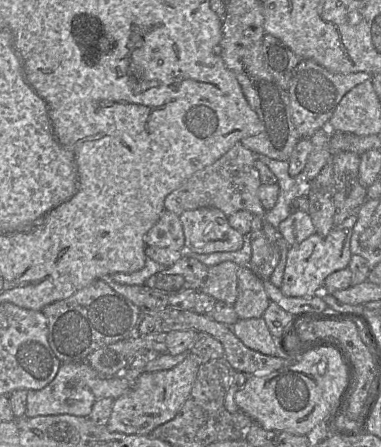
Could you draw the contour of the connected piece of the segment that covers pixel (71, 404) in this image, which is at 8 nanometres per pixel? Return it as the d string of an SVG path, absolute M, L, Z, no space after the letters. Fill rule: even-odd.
M71 362L61 364L54 379L43 389L27 391L27 418L51 415L72 415L88 417L91 413L95 396L91 391L94 379L105 379L85 362Z

